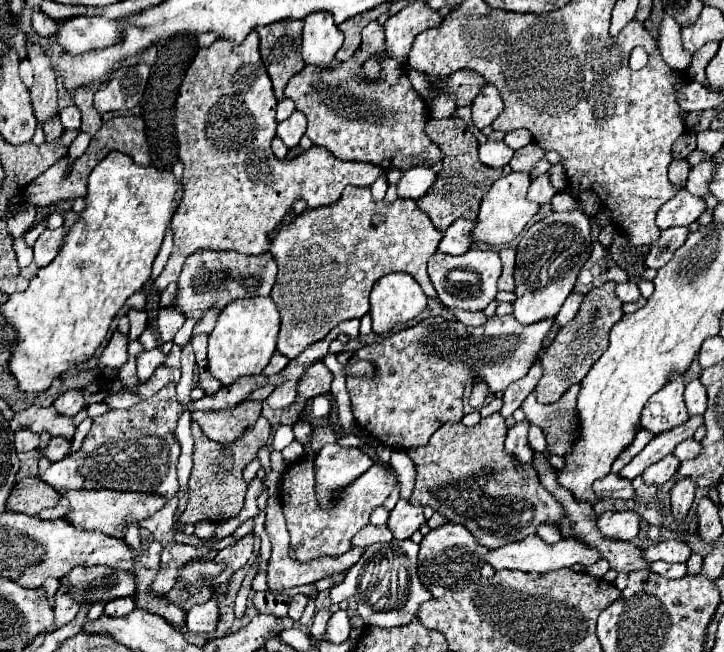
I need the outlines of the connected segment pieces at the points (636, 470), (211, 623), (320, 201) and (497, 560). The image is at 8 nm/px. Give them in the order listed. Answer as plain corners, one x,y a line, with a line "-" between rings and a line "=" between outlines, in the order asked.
690,416
690,420
688,420
686,424
682,424
680,428
672,428
672,432
664,432
664,434
652,438
652,440
648,442
648,446
646,446
638,456
634,456
630,464
626,464
626,466
622,468
620,476
628,478
628,480
634,480
636,476
642,476
642,472
644,472
650,464
662,460
666,454
672,454
674,448
676,448
682,440
692,438
694,432
696,432
696,428
702,426
702,422
704,422
704,416
=
208,600
204,604
196,604
188,616
186,616
186,628
190,632
214,632
216,624
220,618
220,610
218,610
218,602
216,600
=
250,32
240,44
220,38
212,46
198,50
184,74
176,98
174,126
178,138
178,158
184,164
184,198
172,218
172,228
176,232
174,248
162,274
154,280
156,288
166,288
170,282
176,282
184,260
198,248
236,250
254,256
268,252
270,238
298,198
304,198
310,208
330,206
348,184
370,186
382,174
380,166
340,160
322,146
312,146
305,154
294,159
278,160
270,150
270,138
274,138
276,104
278,100
274,98
272,82
258,52
256,32
=
538,534
526,536
520,542
512,542
512,544
504,544
500,548
488,550
488,554
484,556
484,562
488,562
494,570
522,570
522,572
534,572
534,574
544,574
550,570
558,570
558,568
570,568
574,564
584,564
590,566
594,562
598,562
600,558
604,558
596,548
590,548
588,544
580,542
580,540
568,540
562,538
556,544
546,544

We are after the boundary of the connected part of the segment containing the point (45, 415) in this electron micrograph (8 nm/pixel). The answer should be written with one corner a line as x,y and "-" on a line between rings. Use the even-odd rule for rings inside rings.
30,406
22,412
16,412
14,420
10,422
12,430
22,430
28,428
36,434
48,432
50,436
62,436
68,442
74,440
74,432
76,432
76,424
74,418
68,418
60,412
56,412
54,406
42,408
42,406

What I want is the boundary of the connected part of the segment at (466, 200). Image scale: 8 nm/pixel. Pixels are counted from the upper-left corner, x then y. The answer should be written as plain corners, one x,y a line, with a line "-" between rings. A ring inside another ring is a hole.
430,118
426,124
426,134
440,146
440,150
444,152
444,160
442,160
442,170
436,178
436,184
432,186
432,192
428,192
428,196
418,200
418,206
430,216
432,224
438,230
446,230
454,220
458,218
478,218
478,210
480,210
480,202
484,198
484,194
492,188
492,184
510,174
510,166
502,166
502,168
490,168
484,166
478,160
478,148
476,148
476,136
468,130
466,122
460,118
448,118
448,120
436,120

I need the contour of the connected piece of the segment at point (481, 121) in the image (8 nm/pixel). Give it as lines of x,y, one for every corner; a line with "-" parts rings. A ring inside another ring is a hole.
486,84
480,90
480,96
476,98
476,102
472,104
472,122
476,128
482,130
484,126
490,126
500,116
502,110
504,110
504,102
498,90
492,84

